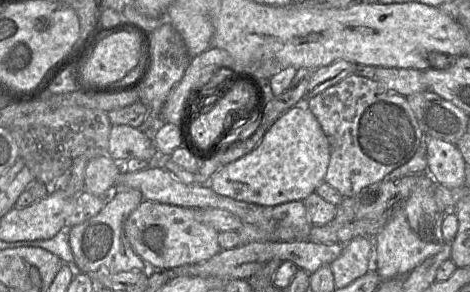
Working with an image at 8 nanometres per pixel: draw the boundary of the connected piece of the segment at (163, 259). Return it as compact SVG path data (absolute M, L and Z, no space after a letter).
M143 200L124 223L124 232L132 249L154 270L171 270L207 261L222 249L218 231L197 221L193 208Z

